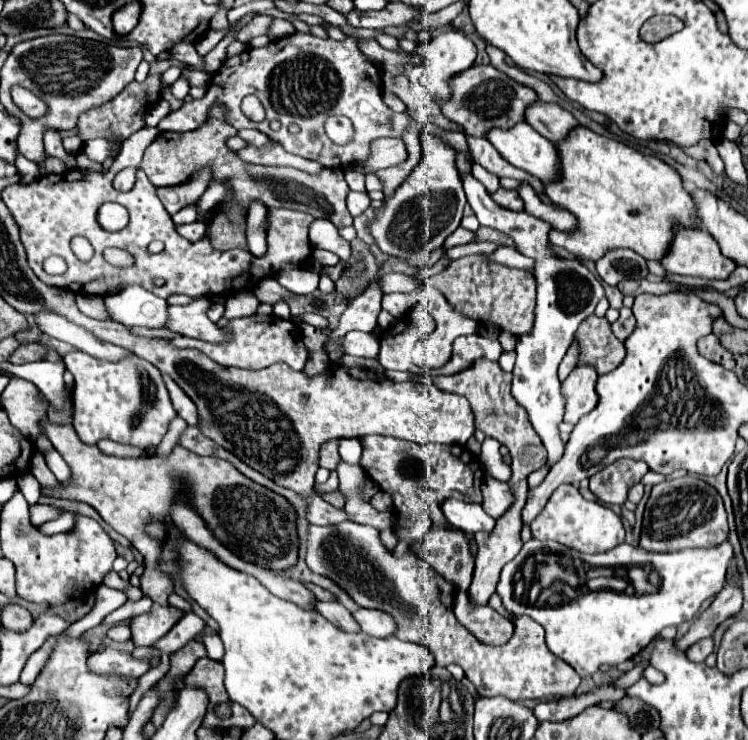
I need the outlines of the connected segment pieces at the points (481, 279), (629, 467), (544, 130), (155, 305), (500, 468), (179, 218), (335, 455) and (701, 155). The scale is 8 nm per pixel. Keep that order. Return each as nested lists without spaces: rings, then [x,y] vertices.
[[[465,256],[453,260],[447,270],[437,276],[427,278],[427,282],[437,288],[455,310],[477,320],[479,324],[495,322],[499,328],[513,332],[515,336],[525,334],[533,328],[535,310],[535,278],[525,270],[507,268],[501,264],[487,262],[483,256]]]
[[[619,460],[591,476],[591,492],[605,504],[623,506],[633,484],[641,482],[649,466],[639,460]]]
[[[535,102],[527,108],[525,112],[527,124],[531,124],[541,136],[551,140],[553,144],[559,144],[579,122],[573,118],[571,112],[561,108],[559,104],[549,104],[549,102]]]
[[[129,286],[121,294],[105,298],[111,318],[125,326],[163,328],[167,324],[167,302],[141,286]]]
[[[485,438],[483,446],[481,446],[481,456],[479,456],[483,468],[487,474],[491,474],[493,478],[501,480],[501,482],[509,482],[511,480],[511,468],[509,464],[503,462],[503,456],[499,452],[499,442],[493,438]]]
[[[189,204],[187,208],[181,208],[181,210],[173,216],[173,222],[175,222],[175,224],[197,222],[197,214],[199,214],[199,206],[197,206],[197,204]]]
[[[339,440],[325,442],[321,446],[321,466],[329,468],[329,470],[335,470],[339,462],[341,462],[341,456],[339,456]]]
[[[699,142],[697,146],[681,148],[681,150],[687,156],[691,156],[691,158],[695,158],[699,162],[707,162],[715,174],[721,176],[725,172],[725,164],[723,164],[723,160],[721,160],[721,156],[719,156],[719,152],[717,152],[717,148],[715,148],[713,142]]]

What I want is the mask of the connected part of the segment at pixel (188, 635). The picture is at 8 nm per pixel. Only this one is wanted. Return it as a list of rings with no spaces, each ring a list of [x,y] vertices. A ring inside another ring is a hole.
[[[187,612],[187,614],[183,614],[183,618],[167,632],[167,636],[161,638],[161,640],[155,644],[155,648],[159,648],[161,652],[167,652],[167,654],[173,654],[173,652],[181,650],[189,640],[195,640],[197,636],[201,636],[203,630],[205,630],[205,626],[207,626],[207,624],[205,624],[197,614]]]

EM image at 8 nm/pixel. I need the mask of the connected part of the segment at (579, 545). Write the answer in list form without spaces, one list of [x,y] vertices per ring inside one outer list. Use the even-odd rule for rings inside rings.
[[[563,484],[551,494],[547,506],[539,512],[539,518],[531,522],[531,532],[537,540],[555,540],[579,552],[607,552],[625,540],[621,518],[611,508],[585,500],[579,488],[575,488],[573,484]]]

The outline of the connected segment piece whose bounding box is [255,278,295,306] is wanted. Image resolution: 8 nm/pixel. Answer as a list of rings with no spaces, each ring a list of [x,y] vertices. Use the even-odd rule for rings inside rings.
[[[265,278],[265,282],[259,282],[255,296],[259,298],[259,302],[267,302],[267,304],[277,304],[281,300],[287,300],[295,294],[291,294],[287,288],[283,288],[275,278]]]

